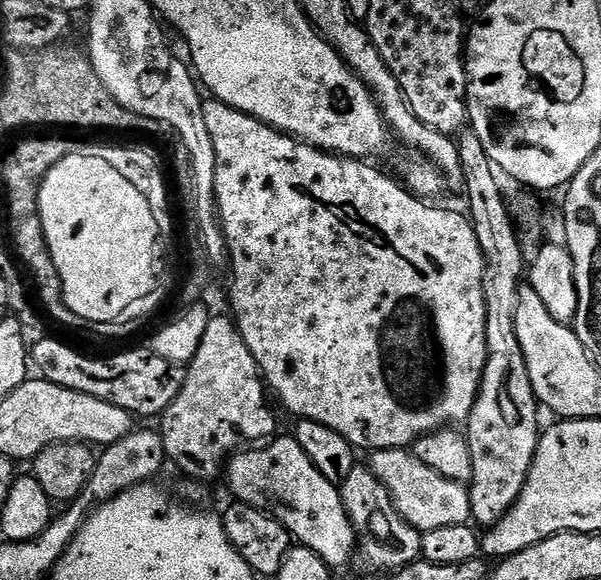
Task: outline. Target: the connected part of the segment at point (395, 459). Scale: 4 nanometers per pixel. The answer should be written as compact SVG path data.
M378 449L370 457L367 468L387 487L393 506L411 528L426 533L435 531L435 527L455 527L470 520L469 490L462 482L431 471L409 449Z

